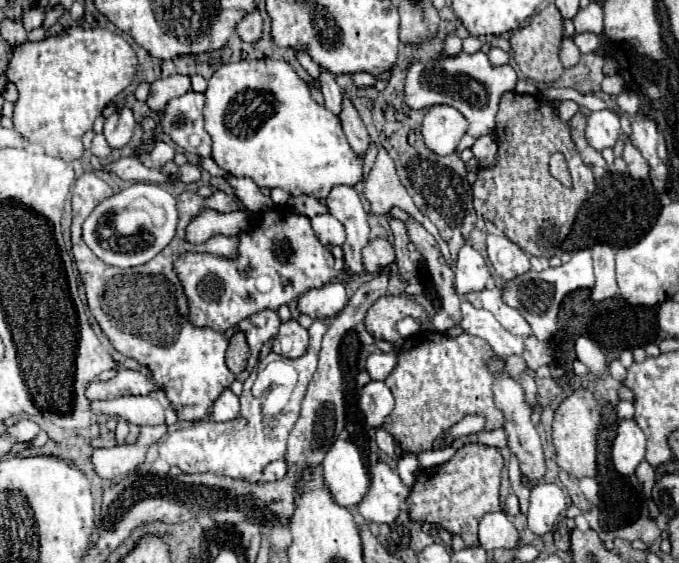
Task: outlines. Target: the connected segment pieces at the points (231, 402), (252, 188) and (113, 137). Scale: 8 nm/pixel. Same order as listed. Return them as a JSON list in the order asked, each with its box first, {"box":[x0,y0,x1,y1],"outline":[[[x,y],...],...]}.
[{"box":[212,388,240,422],"outline":[[[226,388],[218,400],[212,404],[212,418],[216,422],[226,422],[226,420],[232,420],[238,416],[238,410],[240,410],[240,404],[238,404],[238,396]]]},{"box":[226,176,272,212],"outline":[[[226,176],[228,184],[232,186],[236,198],[242,202],[242,206],[250,212],[262,212],[272,208],[272,200],[266,198],[260,188],[250,180],[250,178],[236,178],[236,176]]]},{"box":[104,108,134,148],"outline":[[[122,108],[104,122],[104,136],[112,148],[122,148],[132,140],[134,116],[132,110]]]}]

